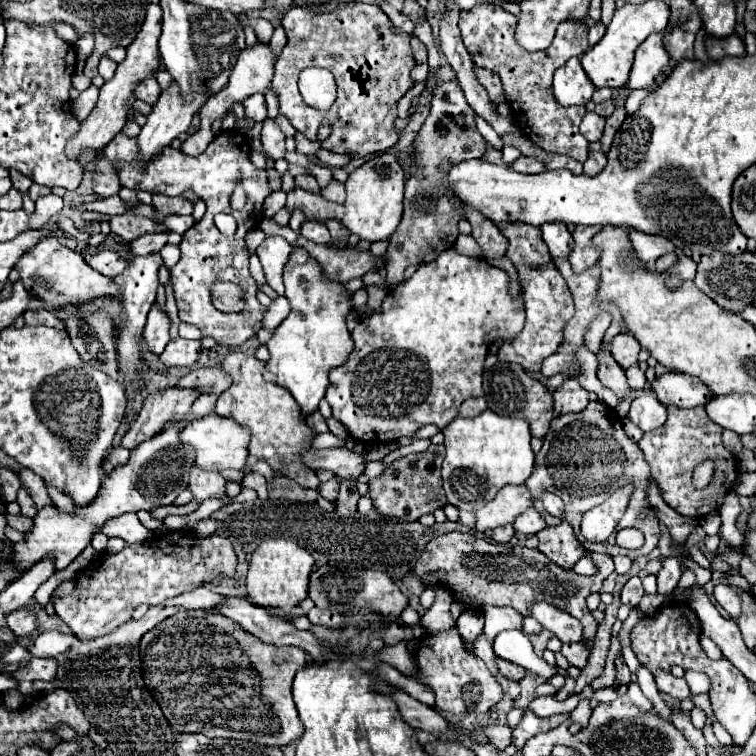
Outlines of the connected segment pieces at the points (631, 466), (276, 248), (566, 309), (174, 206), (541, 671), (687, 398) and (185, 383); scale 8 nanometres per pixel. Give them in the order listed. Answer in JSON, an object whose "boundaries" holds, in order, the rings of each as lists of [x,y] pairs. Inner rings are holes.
{"boundaries":[[[[590,401],[584,411],[560,415],[552,421],[550,431],[544,437],[542,451],[536,455],[534,473],[528,477],[526,487],[530,489],[530,493],[534,497],[534,505],[540,505],[538,499],[542,499],[544,491],[550,491],[550,493],[562,497],[564,519],[574,527],[574,533],[576,533],[578,541],[586,547],[586,551],[606,553],[606,555],[628,555],[630,559],[636,559],[636,557],[648,555],[658,545],[658,539],[660,539],[660,519],[654,515],[654,511],[648,511],[648,507],[646,507],[648,479],[650,479],[650,467],[648,467],[640,447],[630,437],[626,439],[622,421],[618,419],[616,411],[612,411],[610,407],[606,407],[600,401]],[[630,481],[636,483],[636,493],[632,494],[624,514],[628,517],[622,519],[622,523],[620,521],[616,531],[624,529],[624,527],[640,529],[646,537],[644,547],[640,547],[636,551],[620,549],[614,541],[616,533],[610,535],[606,543],[588,543],[580,533],[582,515],[588,509],[592,509],[594,503],[606,501],[608,495],[612,495],[616,489],[620,489],[622,485],[626,485]],[[640,513],[646,515],[646,521],[638,519]]],[[[266,237],[262,245],[256,249],[256,255],[264,267],[268,285],[278,293],[284,295],[284,285],[282,285],[282,269],[292,253],[292,247],[288,245],[286,239],[282,237]]],[[[504,223],[500,225],[502,235],[510,241],[510,247],[506,251],[506,257],[512,259],[512,263],[518,269],[520,283],[524,285],[524,301],[526,301],[526,325],[522,333],[518,333],[514,339],[508,339],[502,343],[498,351],[498,359],[506,363],[518,363],[528,373],[538,373],[542,367],[542,361],[558,351],[558,345],[562,343],[562,329],[574,315],[574,303],[572,295],[560,275],[560,271],[554,267],[554,261],[548,253],[546,243],[542,243],[542,233],[538,227],[530,227],[526,223]]],[[[152,195],[152,206],[156,212],[156,220],[160,222],[166,215],[192,215],[192,203],[182,197],[166,197]]],[[[502,631],[494,639],[494,653],[500,659],[506,659],[510,663],[516,663],[544,679],[550,679],[558,673],[556,667],[548,665],[542,657],[534,655],[532,643],[522,631]]],[[[664,373],[662,377],[656,377],[650,381],[650,389],[658,397],[660,403],[676,405],[676,407],[698,407],[706,405],[712,399],[712,393],[706,385],[700,383],[700,379],[694,379],[692,375],[682,373]]],[[[202,367],[194,369],[178,381],[178,387],[192,387],[202,393],[222,393],[230,387],[230,375],[222,367]]]]}

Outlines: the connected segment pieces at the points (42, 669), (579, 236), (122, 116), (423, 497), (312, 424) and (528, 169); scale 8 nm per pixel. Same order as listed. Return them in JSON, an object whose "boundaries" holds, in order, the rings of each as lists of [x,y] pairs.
{"boundaries":[[[[32,657],[30,667],[18,669],[14,673],[14,677],[16,677],[16,681],[52,681],[56,677],[56,669],[58,669],[56,659]]],[[[578,225],[572,233],[576,245],[570,253],[570,263],[572,263],[572,269],[574,273],[582,273],[586,271],[588,267],[592,267],[596,261],[598,261],[598,247],[594,247],[592,243],[592,237],[600,231],[602,227],[582,227]]],[[[152,3],[152,5],[148,5],[146,21],[144,21],[144,25],[142,25],[138,37],[136,37],[134,43],[126,49],[126,59],[118,65],[116,75],[114,75],[110,81],[104,83],[104,87],[100,89],[100,97],[98,97],[96,107],[92,109],[92,113],[88,115],[88,119],[82,121],[80,131],[76,133],[76,137],[68,143],[66,153],[68,153],[70,157],[78,157],[84,147],[94,149],[94,151],[100,151],[102,147],[106,147],[106,145],[114,139],[116,133],[122,131],[122,127],[126,125],[128,109],[130,109],[132,103],[136,101],[134,83],[138,83],[138,79],[156,77],[156,71],[158,71],[158,65],[160,65],[160,53],[158,53],[160,29],[162,29],[162,9],[160,9],[160,5],[154,5],[154,3]]],[[[430,445],[424,453],[406,455],[394,461],[378,479],[370,481],[372,503],[382,515],[398,517],[404,521],[418,521],[426,513],[434,513],[436,509],[446,505],[446,495],[442,489],[440,467],[446,455],[444,445]]],[[[320,411],[310,413],[310,417],[306,417],[306,423],[314,433],[328,433],[328,425],[326,425],[324,417],[320,415]]],[[[526,155],[518,157],[512,163],[512,169],[518,173],[542,173],[542,171],[546,171],[546,167],[540,161],[536,161],[534,157],[526,157]]]]}

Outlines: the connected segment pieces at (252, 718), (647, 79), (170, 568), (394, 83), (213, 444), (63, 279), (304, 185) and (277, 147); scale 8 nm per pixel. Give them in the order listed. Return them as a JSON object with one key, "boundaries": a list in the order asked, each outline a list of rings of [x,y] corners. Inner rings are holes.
{"boundaries":[[[[184,611],[184,613],[176,613],[172,617],[168,617],[166,621],[162,621],[158,627],[154,627],[152,631],[148,631],[142,637],[140,643],[140,655],[142,655],[142,671],[144,671],[144,683],[148,687],[148,691],[152,693],[152,697],[156,699],[156,703],[162,707],[168,723],[178,731],[178,733],[202,733],[206,737],[232,737],[232,739],[242,739],[242,741],[254,741],[258,745],[270,745],[270,747],[282,747],[288,743],[294,743],[302,737],[304,727],[302,721],[298,719],[296,713],[296,705],[292,701],[292,681],[298,669],[302,669],[308,663],[306,651],[298,649],[298,647],[274,647],[274,645],[266,645],[260,639],[254,639],[254,635],[250,635],[248,631],[242,631],[240,623],[234,623],[232,619],[224,617],[224,615],[212,615],[208,611]]],[[[660,31],[658,35],[650,35],[636,51],[636,59],[630,71],[630,89],[644,89],[654,85],[656,75],[662,73],[662,69],[668,65],[670,57],[664,49],[664,31]]],[[[188,529],[168,531],[164,537],[126,545],[120,553],[100,553],[96,561],[74,577],[76,585],[70,595],[54,597],[54,609],[76,637],[94,639],[130,621],[138,605],[158,605],[194,587],[214,583],[220,575],[234,577],[236,565],[234,545],[224,535],[214,533],[200,539]]],[[[352,3],[322,15],[294,7],[284,15],[282,27],[288,35],[288,43],[276,61],[274,79],[270,83],[270,89],[280,97],[280,113],[310,141],[318,141],[318,127],[324,119],[332,121],[334,131],[326,141],[320,141],[320,147],[350,155],[352,159],[394,147],[400,139],[400,131],[394,127],[398,101],[414,85],[410,71],[416,61],[410,35],[396,29],[380,7],[366,3]],[[306,67],[326,67],[334,73],[338,97],[328,111],[312,109],[302,101],[298,75]]],[[[208,415],[202,419],[194,419],[186,425],[180,433],[182,443],[194,447],[196,465],[208,471],[222,471],[222,469],[236,469],[242,471],[248,459],[248,443],[250,443],[250,429],[234,423],[232,419],[220,415]]],[[[56,237],[42,239],[32,251],[28,251],[20,259],[16,269],[20,271],[20,279],[24,287],[30,291],[30,295],[34,295],[36,299],[42,299],[44,305],[52,309],[60,309],[66,305],[76,307],[100,297],[118,299],[118,285],[110,277],[104,277],[98,271],[90,269],[80,253],[68,249]]],[[[296,175],[294,181],[296,181],[296,187],[300,187],[300,189],[304,189],[304,191],[320,193],[320,185],[316,183],[316,179],[314,179],[312,175]]],[[[272,119],[264,121],[264,127],[262,127],[262,145],[264,145],[264,151],[272,159],[282,159],[284,153],[286,153],[286,149],[284,149],[284,133],[280,131],[280,127]]]]}

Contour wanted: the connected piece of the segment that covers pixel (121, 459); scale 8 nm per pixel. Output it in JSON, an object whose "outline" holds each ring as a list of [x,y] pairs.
{"outline":[[[114,447],[114,449],[104,457],[104,461],[102,461],[102,469],[104,469],[104,473],[110,473],[114,467],[124,465],[126,459],[128,459],[128,455],[130,455],[128,449],[124,449],[124,447]]]}

